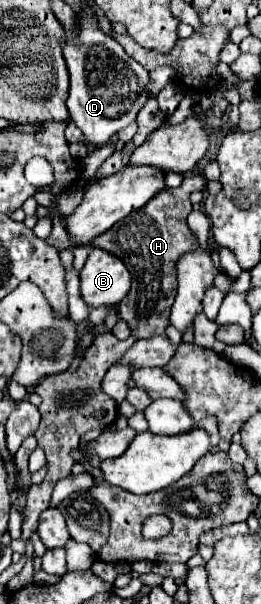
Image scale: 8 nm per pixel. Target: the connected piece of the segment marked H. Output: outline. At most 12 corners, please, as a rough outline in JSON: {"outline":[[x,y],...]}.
{"outline":[[192,192],[158,196],[158,218],[88,242],[128,266],[118,308],[132,334],[162,334],[176,262],[198,248]]}

